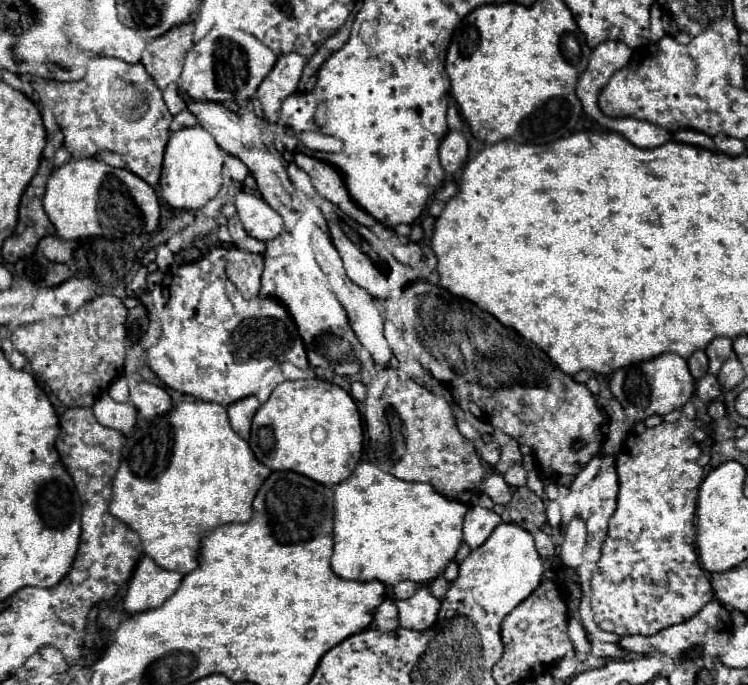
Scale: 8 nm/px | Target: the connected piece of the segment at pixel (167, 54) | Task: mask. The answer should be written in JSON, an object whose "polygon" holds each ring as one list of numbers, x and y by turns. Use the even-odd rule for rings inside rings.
{"polygon":[[180,25,164,33,162,37,154,39,142,53,140,63,156,83,160,91,164,91,168,85,178,83,182,61,186,53,194,47,192,41,194,25]]}

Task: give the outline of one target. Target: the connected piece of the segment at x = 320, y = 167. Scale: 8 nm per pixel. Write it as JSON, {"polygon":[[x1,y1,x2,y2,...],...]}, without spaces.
{"polygon":[[296,153,296,155,294,155,294,163,312,177,314,187,316,187,316,191,318,191,318,197,334,203,336,207,340,207,340,211,342,211,346,217,356,219,358,223,364,223,364,225,368,225,368,227,372,229,372,223,376,223,376,221,372,221,362,209,358,209,358,207,350,201,348,191,346,191,342,179,340,179,340,175,338,175,328,163,318,161,318,159,314,159,314,157,308,157,308,155,304,155,304,153]]}

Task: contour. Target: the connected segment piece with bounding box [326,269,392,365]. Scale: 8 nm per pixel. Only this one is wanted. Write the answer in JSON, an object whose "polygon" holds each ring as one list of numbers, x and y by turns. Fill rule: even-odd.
{"polygon":[[330,269,326,273,328,273,328,285,336,293,342,307,346,309,348,325,356,335,356,339,360,341,362,349,370,355,374,363,388,365,392,357,382,335,382,317,374,299,366,291,344,279,342,275,340,277,330,275]]}

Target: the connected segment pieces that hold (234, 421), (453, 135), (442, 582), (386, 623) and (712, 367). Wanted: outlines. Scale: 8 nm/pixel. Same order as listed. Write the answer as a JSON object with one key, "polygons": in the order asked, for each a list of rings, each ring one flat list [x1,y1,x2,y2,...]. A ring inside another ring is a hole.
{"polygons":[[[256,395,252,397,246,397,246,399,240,399,232,405,228,405,228,419,230,419,230,425,232,429,240,435,240,437,248,437,248,425,250,425,250,419,252,415,256,413,256,409,260,407,260,401]],[[448,129,444,133,444,139,440,139,440,147,438,147,438,159,440,159,442,167,446,171,454,171,464,157,466,157,464,137,458,131]],[[436,575,436,579,432,579,432,585,430,585,430,591,432,591,432,595,440,601,444,595,446,595,446,591,448,591,448,587,450,587,450,583,442,577,442,575]],[[384,599,380,603,380,607,376,607,374,621,376,621,378,629,382,629,382,631,398,627,398,611,396,611,396,607,394,607,394,603,390,599]],[[716,337,706,345,706,355,708,355,708,371,716,373,724,359,732,353,732,337]]]}

